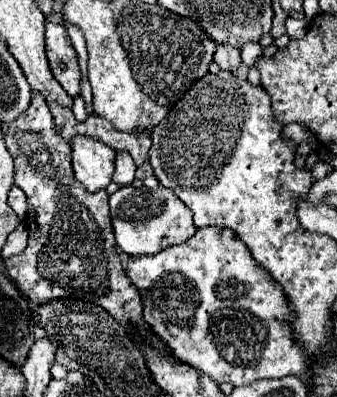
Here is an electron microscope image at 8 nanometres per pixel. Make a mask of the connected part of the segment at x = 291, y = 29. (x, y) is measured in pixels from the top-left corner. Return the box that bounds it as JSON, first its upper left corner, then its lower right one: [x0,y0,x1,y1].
[285,17,308,39]

